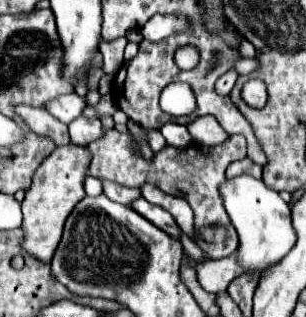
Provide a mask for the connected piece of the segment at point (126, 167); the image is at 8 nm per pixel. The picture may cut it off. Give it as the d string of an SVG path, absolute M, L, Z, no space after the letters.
M113 128L87 148L91 152L91 164L89 164L91 176L113 180L131 188L139 188L141 184L149 182L171 196L185 198L195 212L195 242L209 256L209 260L229 256L233 254L233 250L237 250L239 238L237 232L233 230L233 224L229 222L229 216L225 214L219 196L219 184L225 180L227 166L233 160L241 160L247 156L245 136L241 134L229 136L229 140L219 146L199 146L199 144L191 144L185 148L165 146L163 150L153 154L153 160L145 160L141 152L133 148L131 134L129 132L121 134Z

